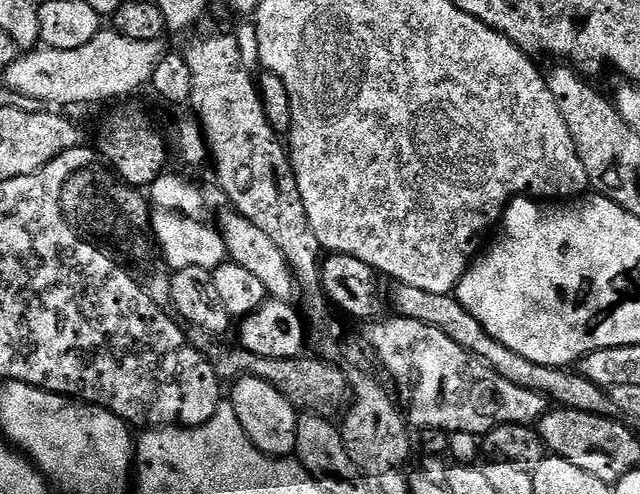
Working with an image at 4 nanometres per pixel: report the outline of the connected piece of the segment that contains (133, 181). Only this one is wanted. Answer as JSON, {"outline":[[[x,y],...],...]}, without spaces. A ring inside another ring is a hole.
{"outline":[[[124,107],[112,112],[100,127],[98,143],[101,156],[110,161],[109,166],[115,174],[134,188],[144,189],[151,186],[167,168],[166,141],[156,128],[148,127],[148,117],[140,109]]]}

